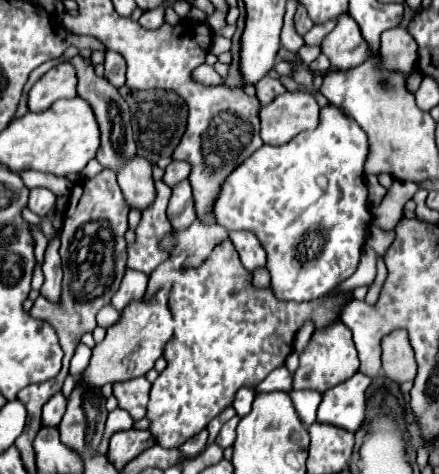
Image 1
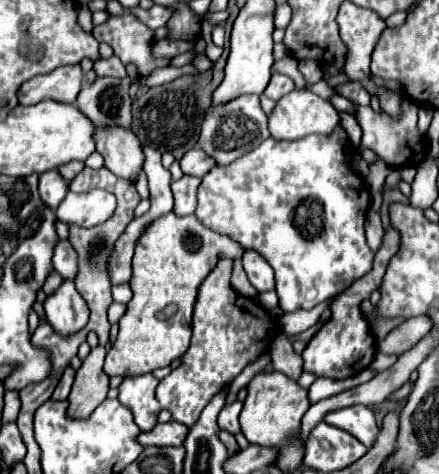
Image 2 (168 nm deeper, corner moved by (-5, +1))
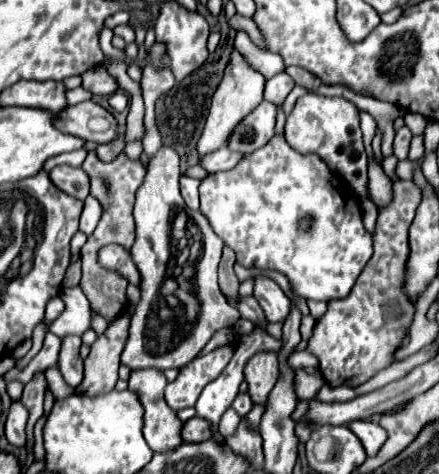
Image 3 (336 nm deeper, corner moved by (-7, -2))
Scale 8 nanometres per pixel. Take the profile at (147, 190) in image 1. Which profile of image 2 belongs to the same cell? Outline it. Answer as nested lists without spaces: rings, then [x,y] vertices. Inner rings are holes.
[[[95,127],[97,151],[105,159],[105,167],[123,179],[137,179],[143,169],[145,155],[135,133],[129,129],[101,129]]]

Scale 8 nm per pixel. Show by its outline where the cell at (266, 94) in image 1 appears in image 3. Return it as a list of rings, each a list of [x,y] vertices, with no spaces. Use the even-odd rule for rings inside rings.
[[[281,72],[281,74],[267,80],[267,84],[265,84],[265,100],[281,106],[293,86],[295,86],[295,82],[291,80],[291,76]]]

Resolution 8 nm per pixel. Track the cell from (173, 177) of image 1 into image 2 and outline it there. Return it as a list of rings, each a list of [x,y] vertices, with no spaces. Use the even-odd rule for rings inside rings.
[[[195,147],[191,151],[187,151],[181,159],[181,169],[185,175],[195,175],[195,177],[203,177],[211,167],[215,167],[213,157],[209,157],[203,149]]]

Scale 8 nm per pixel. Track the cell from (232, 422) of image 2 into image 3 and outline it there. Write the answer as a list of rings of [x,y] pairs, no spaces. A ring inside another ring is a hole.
[[[239,394],[239,396],[235,398],[235,402],[233,402],[233,410],[235,410],[241,418],[243,418],[251,408],[253,408],[253,402],[251,402],[249,394]]]

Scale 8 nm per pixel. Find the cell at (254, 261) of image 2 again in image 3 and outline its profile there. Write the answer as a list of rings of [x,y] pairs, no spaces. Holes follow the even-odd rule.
[[[263,274],[255,276],[255,290],[253,296],[257,298],[257,302],[261,304],[265,316],[269,322],[283,322],[287,318],[289,312],[289,298],[285,296],[285,292],[279,288],[279,284]]]

